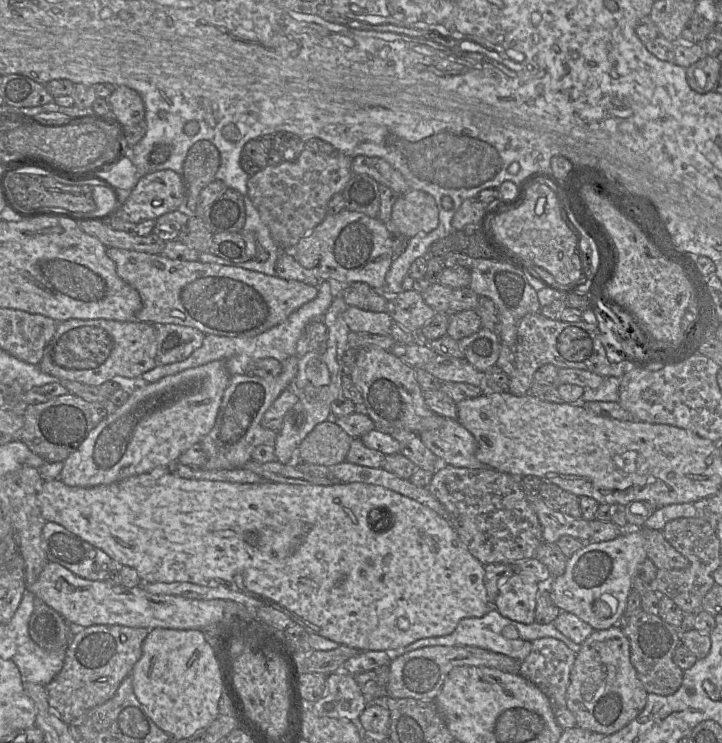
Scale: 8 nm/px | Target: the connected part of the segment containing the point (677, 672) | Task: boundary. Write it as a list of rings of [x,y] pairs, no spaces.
[[[640,610],[633,615],[624,614],[617,625],[620,626],[629,640],[631,663],[647,693],[654,693],[662,696],[675,693],[682,685],[684,674],[684,671],[681,670],[673,660],[675,650],[681,644],[679,629],[666,623],[659,615],[649,614],[644,610]]]

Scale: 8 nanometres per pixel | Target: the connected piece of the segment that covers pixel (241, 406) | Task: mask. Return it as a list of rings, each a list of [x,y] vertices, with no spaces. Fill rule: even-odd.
[[[294,355],[288,358],[282,363],[282,372],[275,378],[261,378],[248,374],[231,376],[229,384],[222,397],[215,425],[200,441],[202,448],[208,457],[206,464],[202,468],[206,470],[233,470],[241,468],[246,462],[252,459],[251,454],[257,446],[269,445],[274,447],[277,438],[277,431],[264,428],[261,421],[263,415],[273,402],[284,390],[289,388],[290,383],[297,374],[298,361],[299,355]]]

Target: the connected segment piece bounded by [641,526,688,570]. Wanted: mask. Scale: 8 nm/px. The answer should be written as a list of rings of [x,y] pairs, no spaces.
[[[642,527],[647,557],[658,569],[684,569],[688,560],[664,537],[662,530]]]

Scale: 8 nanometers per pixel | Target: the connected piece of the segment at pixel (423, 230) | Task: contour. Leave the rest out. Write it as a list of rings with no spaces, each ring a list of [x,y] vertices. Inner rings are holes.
[[[410,189],[401,194],[396,199],[391,212],[391,232],[397,231],[399,234],[411,239],[419,234],[428,234],[433,231],[439,223],[439,209],[435,199],[428,193]]]

